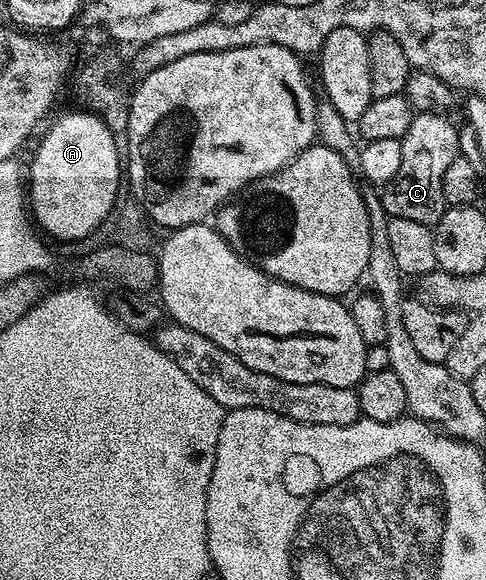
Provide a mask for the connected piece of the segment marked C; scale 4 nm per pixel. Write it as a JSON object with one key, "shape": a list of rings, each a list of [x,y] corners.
{"shape":[[[418,113],[412,119],[406,134],[401,137],[400,171],[396,171],[396,175],[390,180],[390,184],[385,186],[380,193],[382,206],[387,217],[412,219],[415,223],[424,223],[433,227],[446,214],[448,206],[442,194],[444,171],[447,169],[448,163],[452,163],[452,159],[459,156],[458,129],[449,121],[448,117],[441,113]]]}

